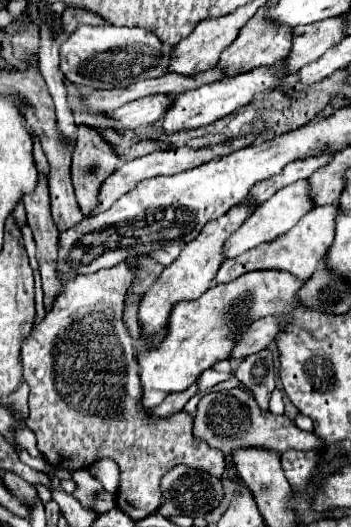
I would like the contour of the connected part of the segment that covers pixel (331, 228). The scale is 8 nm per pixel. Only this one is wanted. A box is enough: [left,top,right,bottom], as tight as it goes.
[215,204,335,284]

